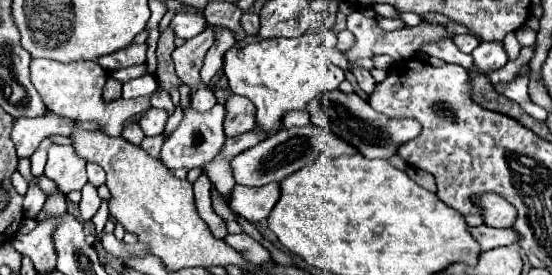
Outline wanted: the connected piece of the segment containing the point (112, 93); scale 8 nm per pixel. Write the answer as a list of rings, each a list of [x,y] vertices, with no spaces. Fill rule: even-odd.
[[[108,78],[102,94],[104,94],[104,102],[118,100],[118,98],[122,98],[122,84],[118,80],[114,80],[114,78]]]

